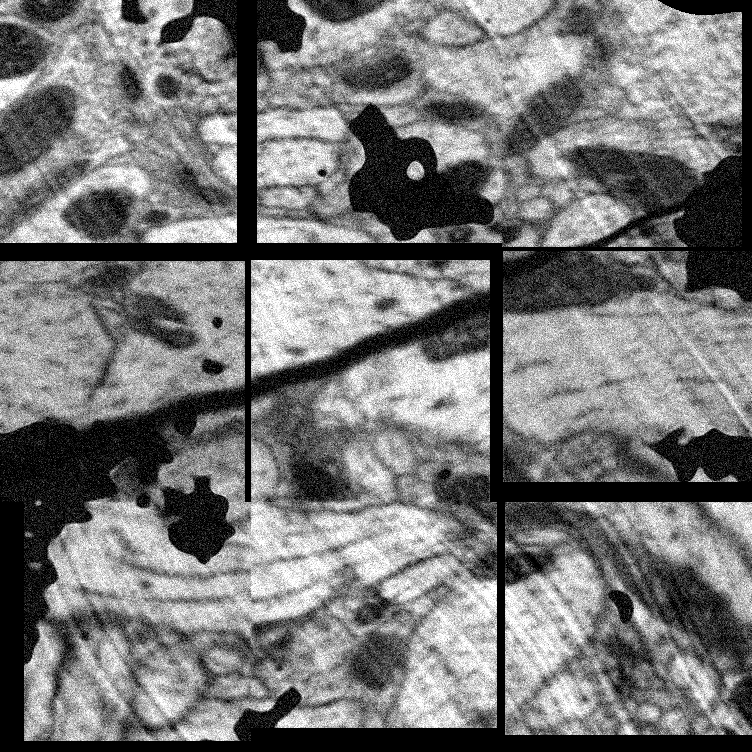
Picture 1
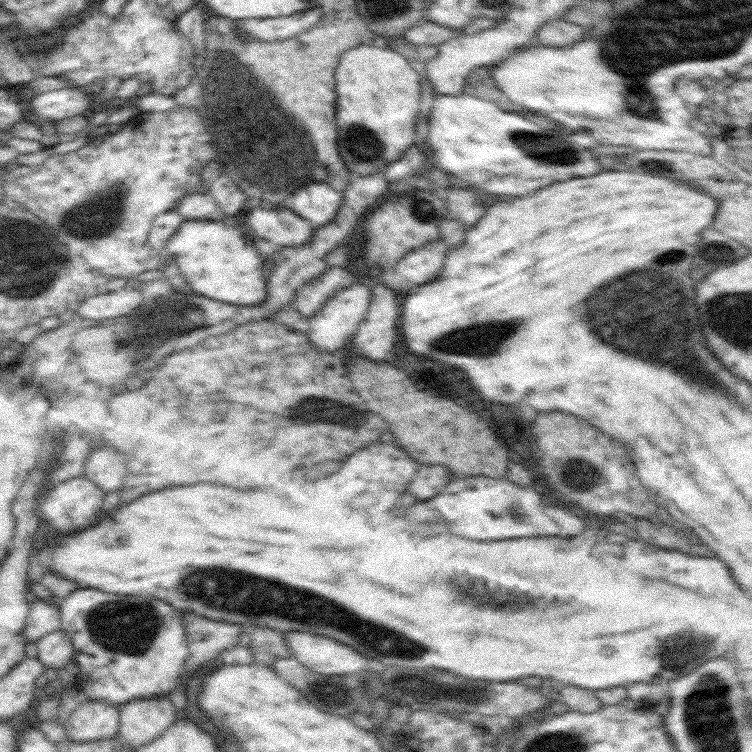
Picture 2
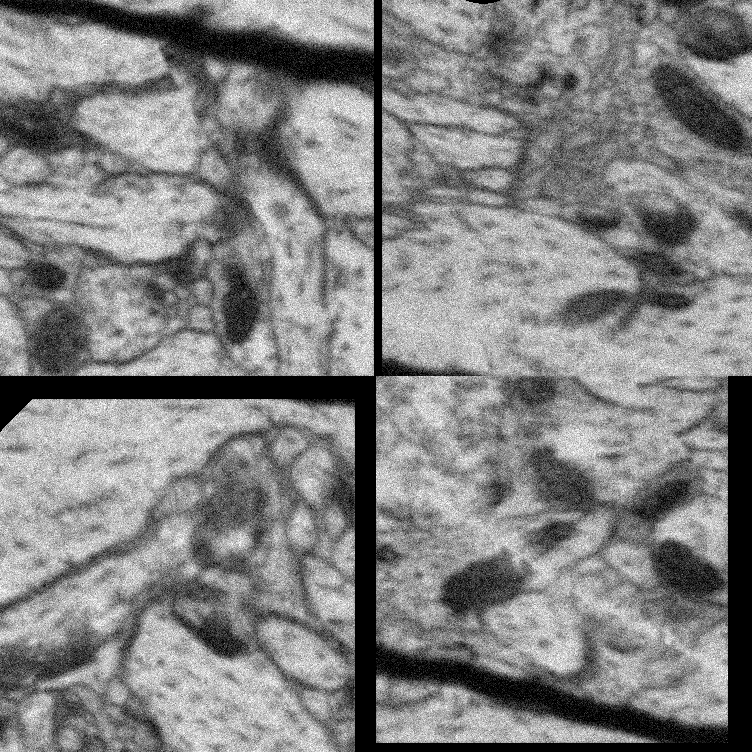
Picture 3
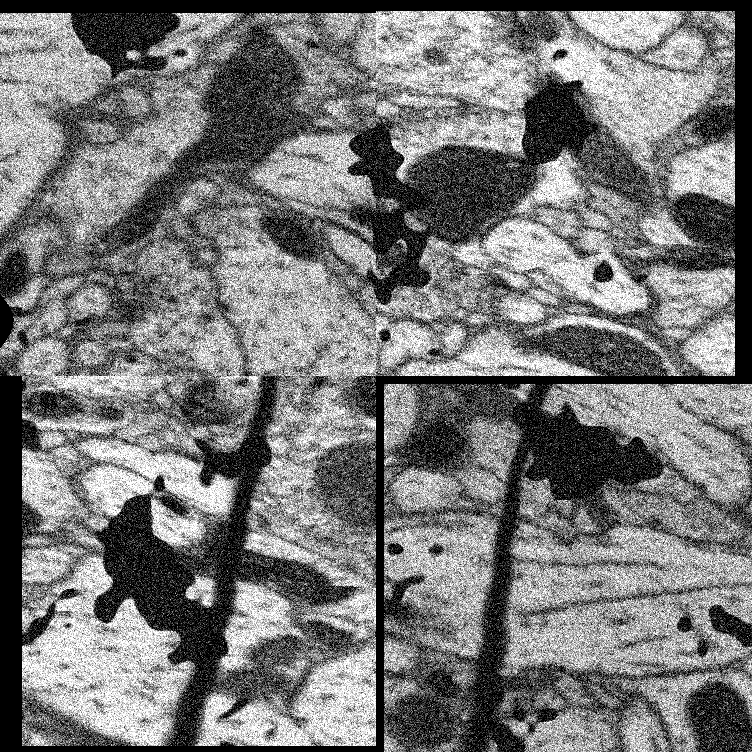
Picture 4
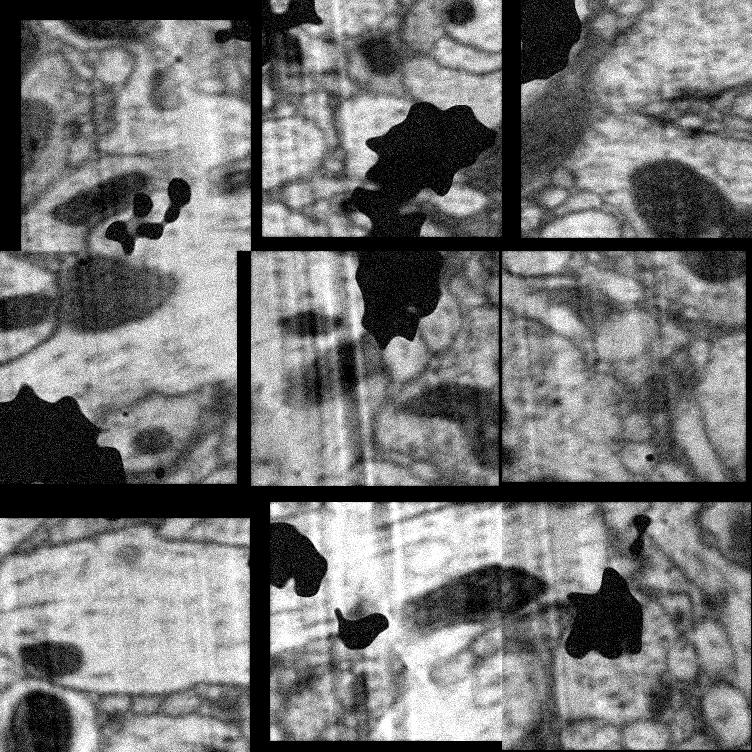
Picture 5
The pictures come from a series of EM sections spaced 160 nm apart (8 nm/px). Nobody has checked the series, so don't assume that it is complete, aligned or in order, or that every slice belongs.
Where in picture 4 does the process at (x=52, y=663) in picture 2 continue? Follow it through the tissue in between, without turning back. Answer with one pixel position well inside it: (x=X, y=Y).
(x=89, y=303)

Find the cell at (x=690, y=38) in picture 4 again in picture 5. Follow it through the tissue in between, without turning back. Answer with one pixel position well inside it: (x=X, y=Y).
(x=445, y=52)

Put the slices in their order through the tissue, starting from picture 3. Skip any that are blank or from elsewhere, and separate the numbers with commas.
3, 1, 4, 5, 2

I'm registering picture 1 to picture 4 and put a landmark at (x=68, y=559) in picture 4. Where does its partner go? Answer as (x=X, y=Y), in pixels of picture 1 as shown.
(x=364, y=236)

